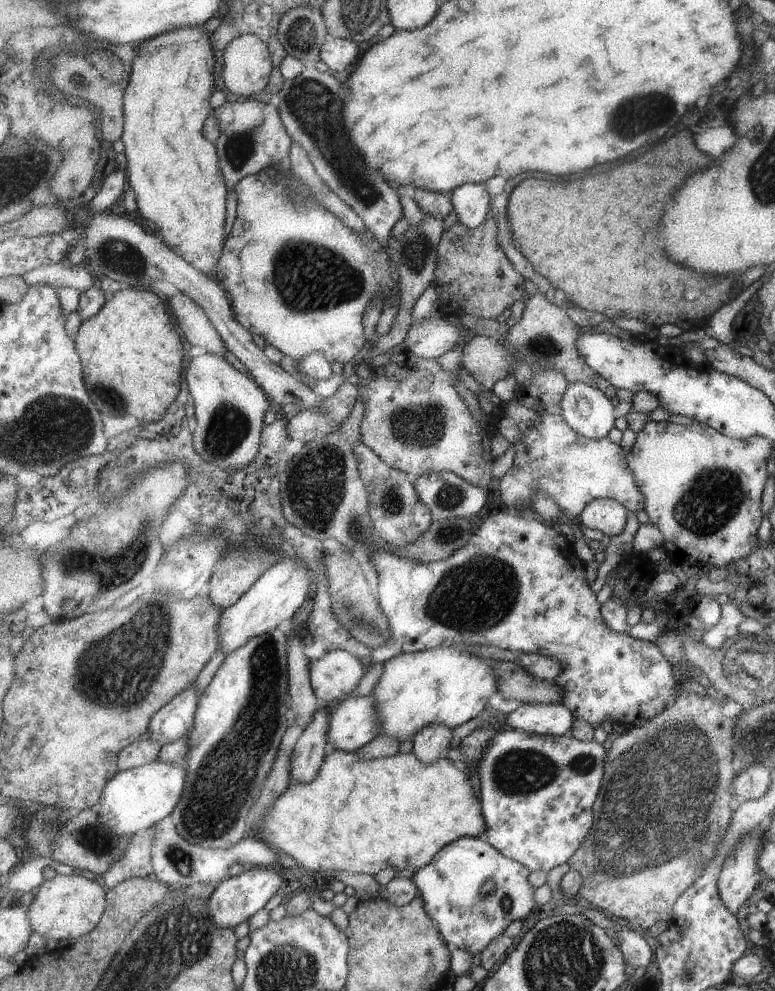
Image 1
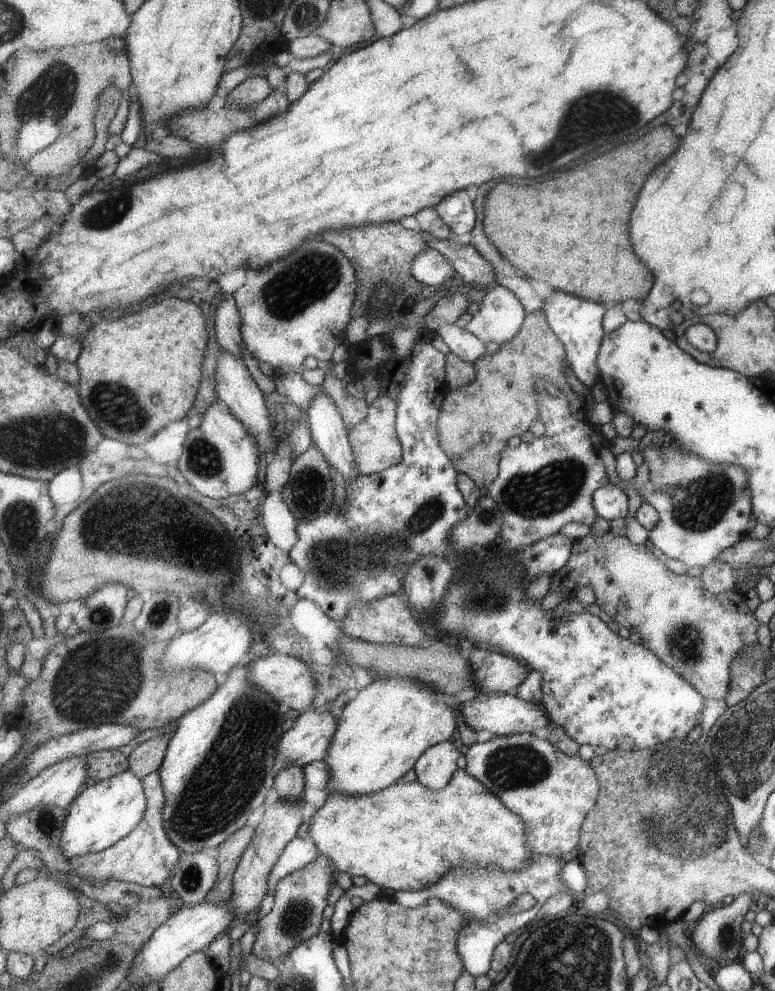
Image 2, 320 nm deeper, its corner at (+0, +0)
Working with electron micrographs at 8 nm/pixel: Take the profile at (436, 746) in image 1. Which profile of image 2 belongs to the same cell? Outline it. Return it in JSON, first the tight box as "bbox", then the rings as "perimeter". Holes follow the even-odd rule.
{"bbox":[415,741,461,790],"perimeter":[[[451,741],[431,746],[415,766],[417,780],[433,790],[444,790],[459,769],[461,752]]]}

